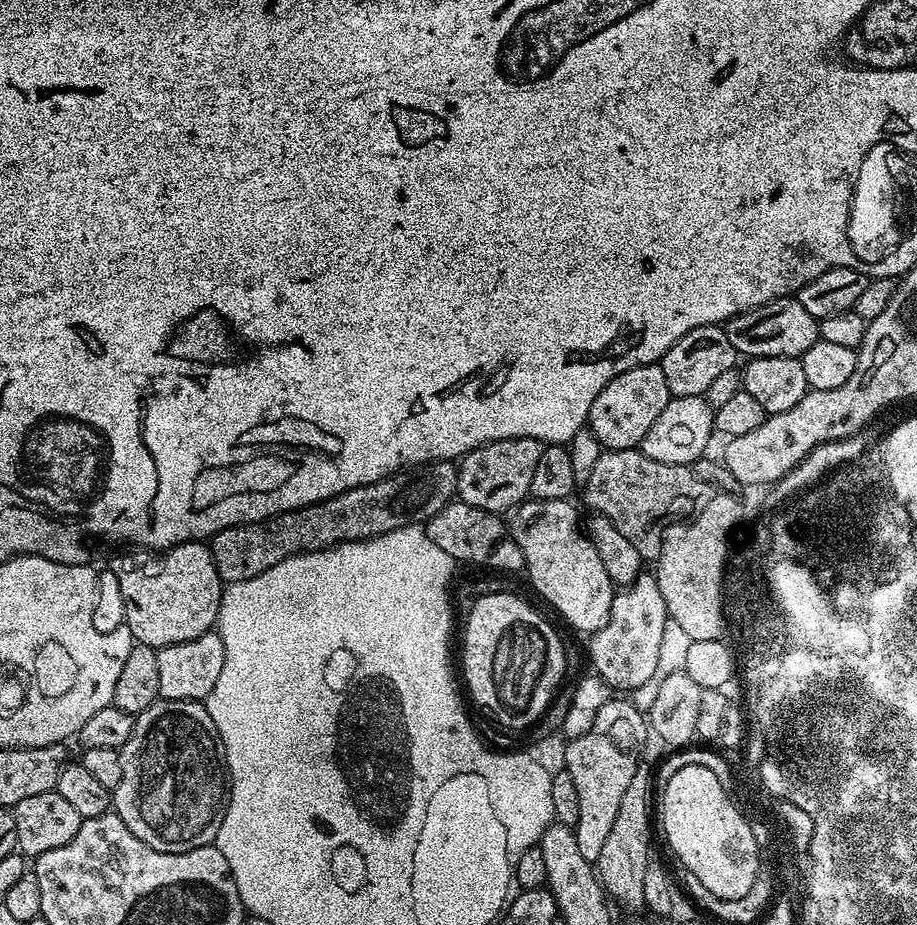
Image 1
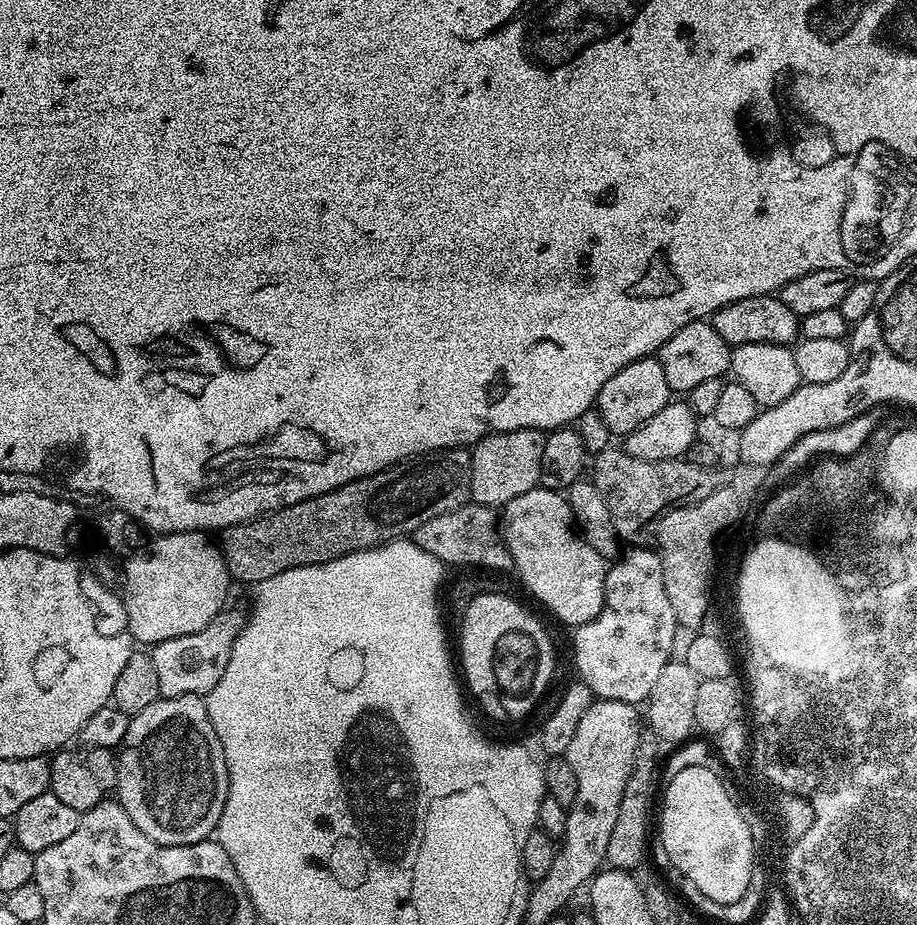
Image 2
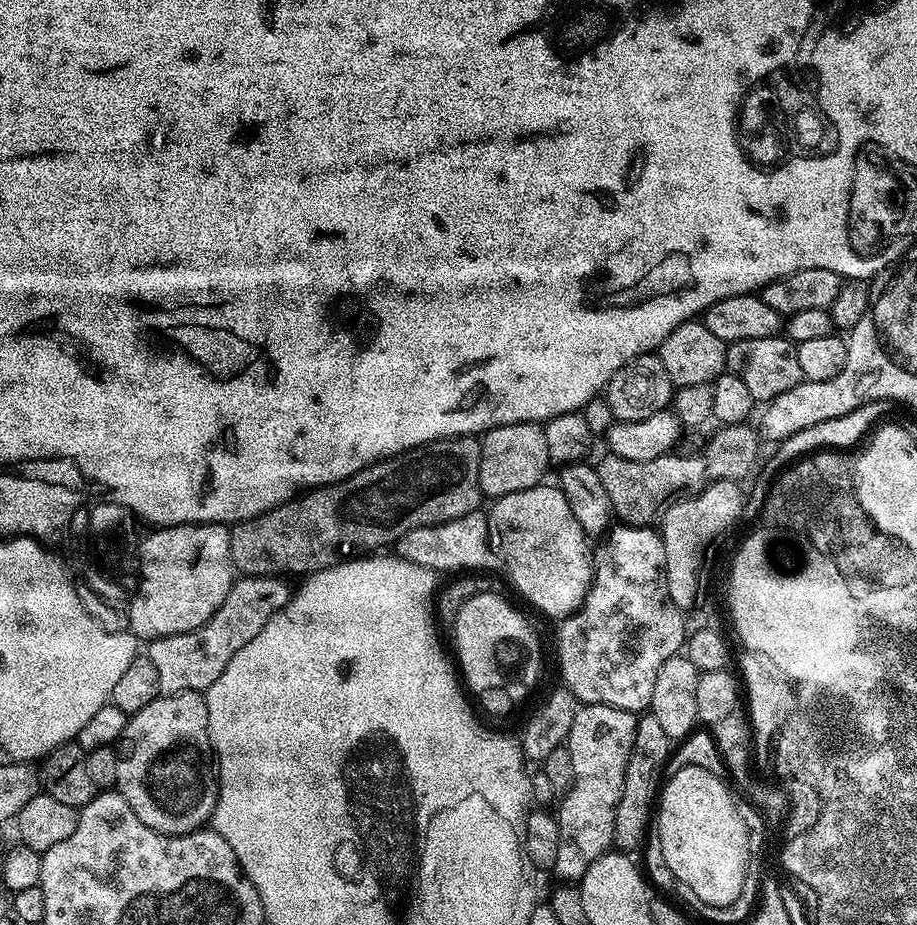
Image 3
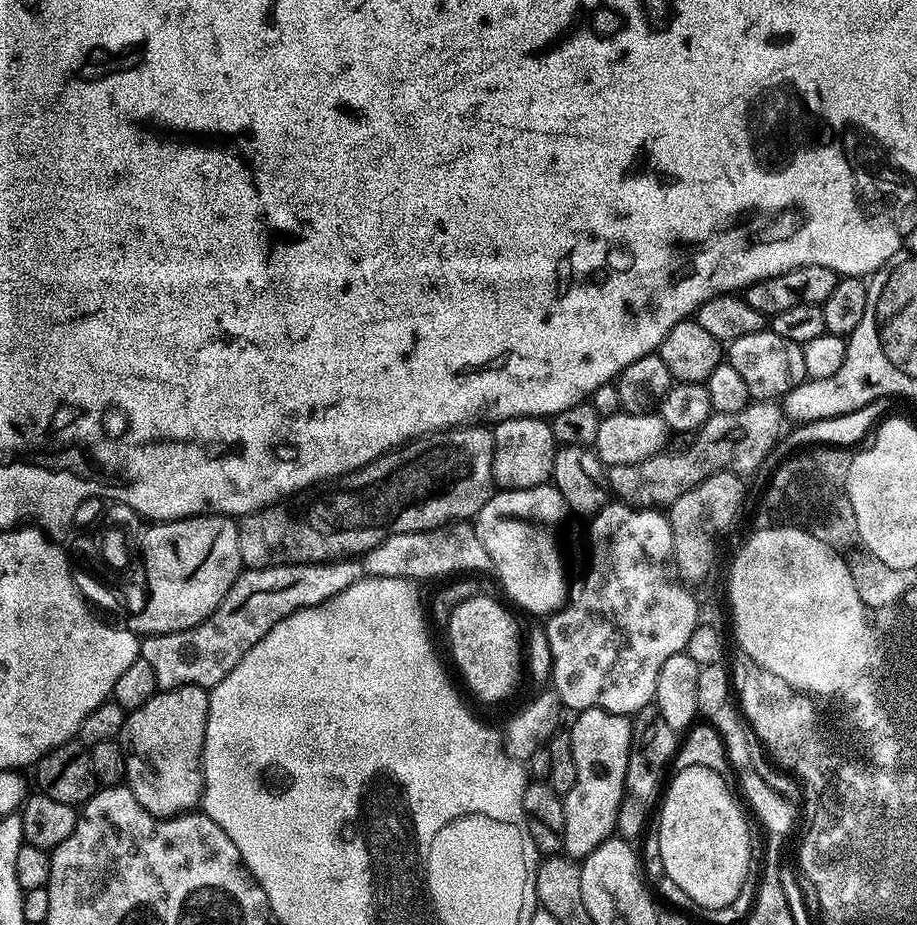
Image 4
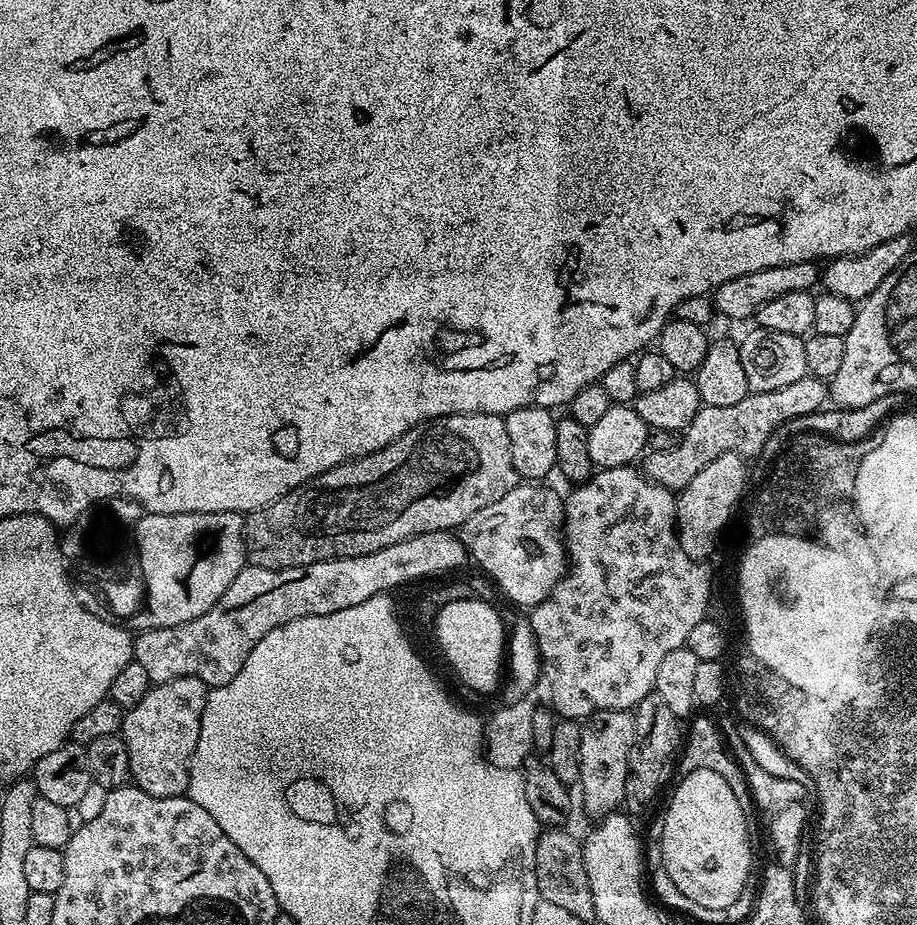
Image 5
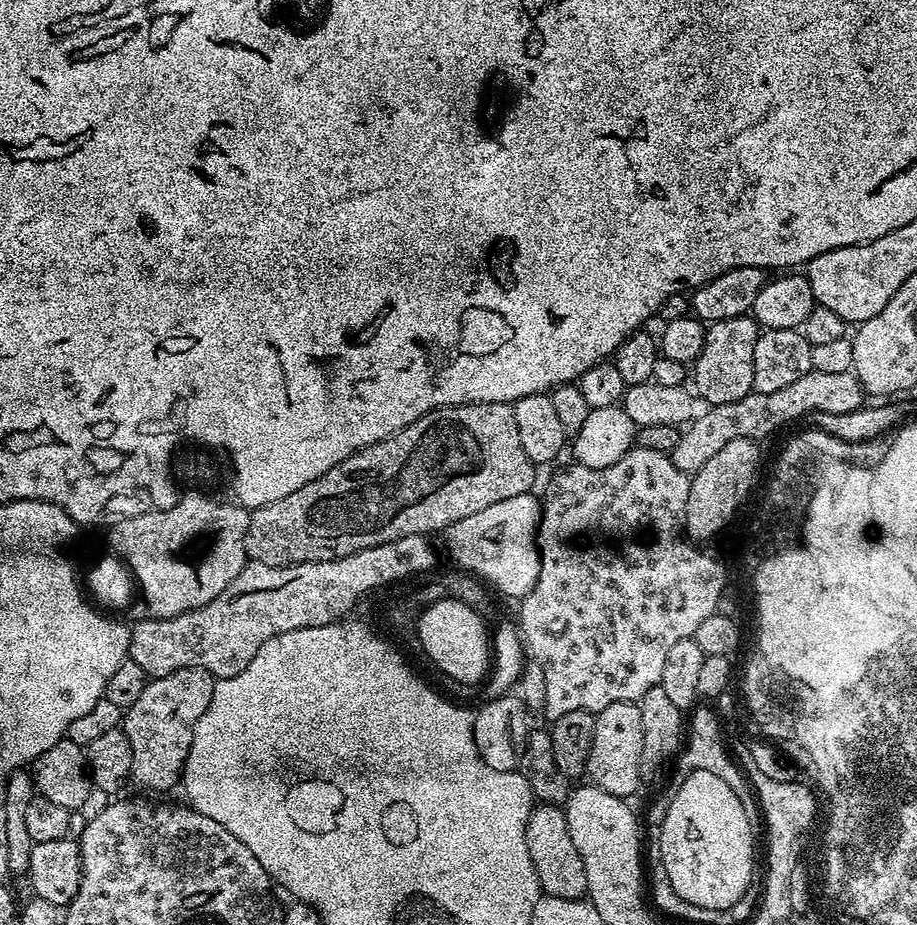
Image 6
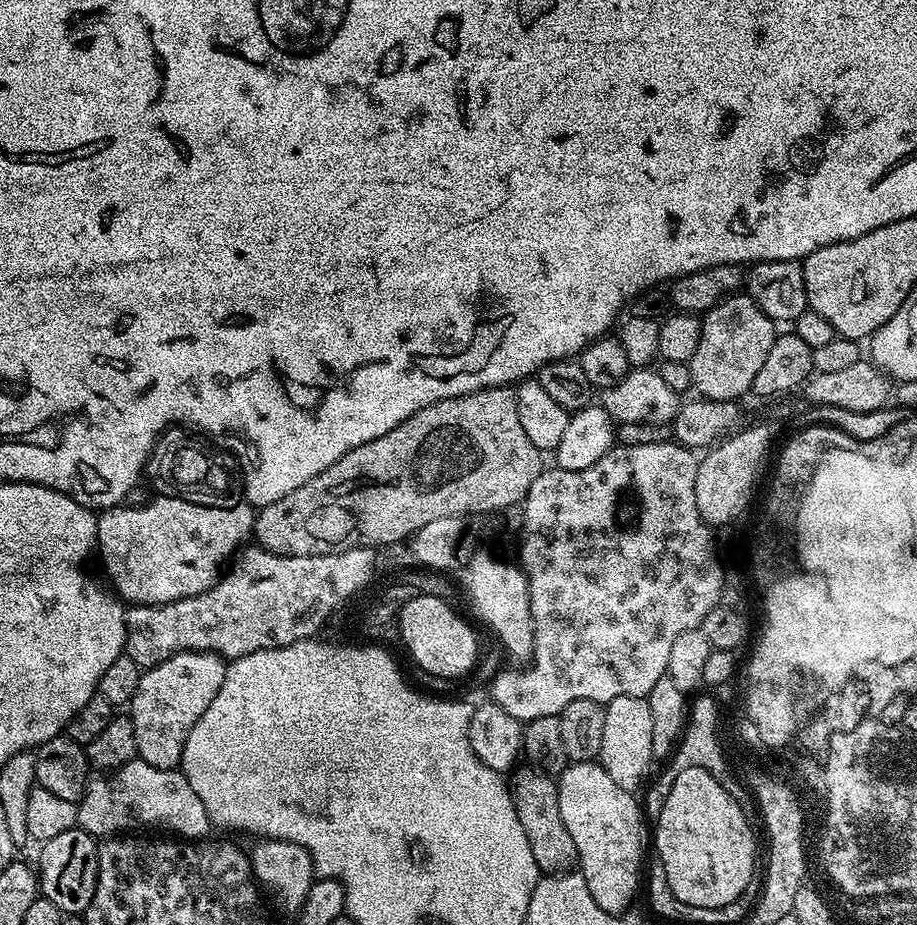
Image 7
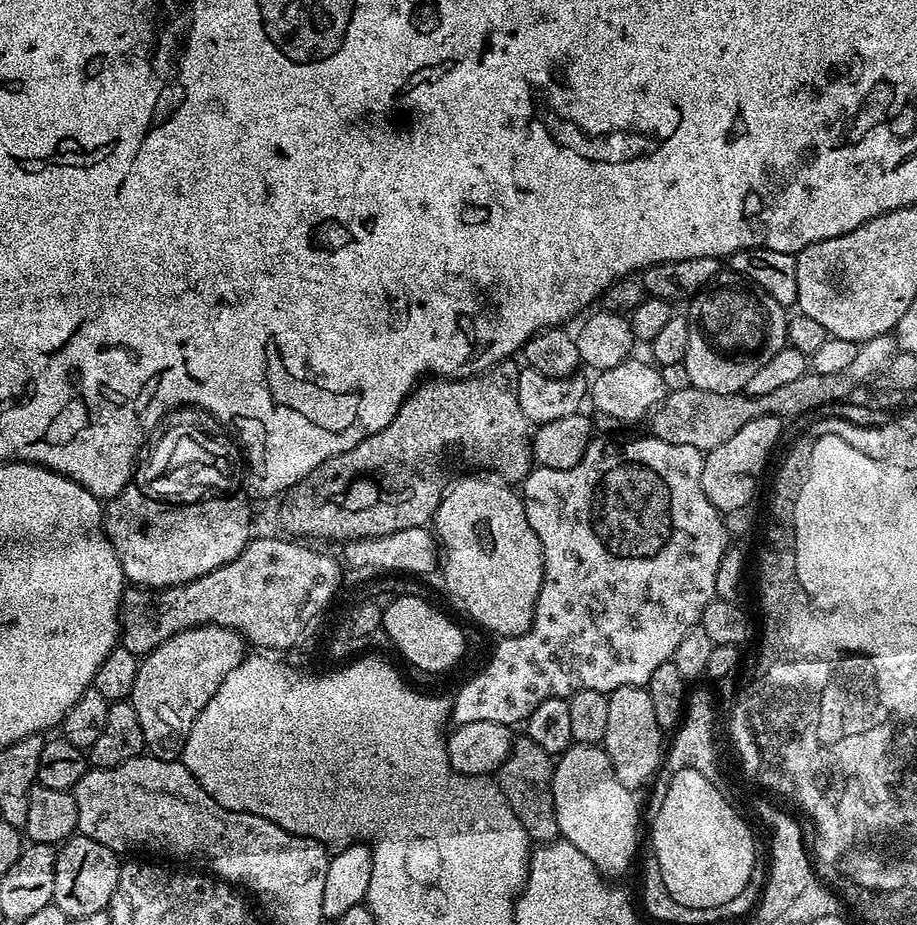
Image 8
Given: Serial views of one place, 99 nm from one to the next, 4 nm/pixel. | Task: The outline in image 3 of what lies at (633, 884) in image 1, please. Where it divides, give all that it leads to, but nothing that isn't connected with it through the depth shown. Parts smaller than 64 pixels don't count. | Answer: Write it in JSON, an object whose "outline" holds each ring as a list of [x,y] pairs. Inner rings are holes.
{"outline":[[[644,714],[637,719],[634,746],[626,762],[626,778],[622,782],[622,798],[614,814],[614,844],[620,850],[639,849],[645,843],[654,820],[654,809],[662,791],[665,768],[674,751],[673,741],[669,740],[666,730],[662,730],[658,718]],[[661,779],[661,780],[660,780]]]}

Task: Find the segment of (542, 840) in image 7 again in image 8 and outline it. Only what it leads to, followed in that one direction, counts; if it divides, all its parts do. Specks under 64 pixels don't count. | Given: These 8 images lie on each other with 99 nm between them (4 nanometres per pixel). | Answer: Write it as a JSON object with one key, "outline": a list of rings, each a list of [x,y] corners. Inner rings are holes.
{"outline":[[[521,736],[513,741],[510,754],[496,773],[496,783],[508,805],[522,822],[529,841],[536,844],[552,843],[559,837],[551,782],[553,767],[554,762],[548,752],[527,736]]]}

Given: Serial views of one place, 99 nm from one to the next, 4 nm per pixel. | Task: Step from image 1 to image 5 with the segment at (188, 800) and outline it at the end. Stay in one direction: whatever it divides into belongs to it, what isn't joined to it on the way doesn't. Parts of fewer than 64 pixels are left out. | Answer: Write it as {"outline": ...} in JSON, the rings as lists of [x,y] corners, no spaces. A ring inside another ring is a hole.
{"outline":[[[179,676],[170,682],[153,684],[148,689],[146,698],[138,702],[138,706],[127,709],[119,735],[126,742],[126,754],[130,754],[130,780],[135,787],[142,789],[154,798],[170,798],[182,796],[188,790],[188,769],[194,750],[198,746],[198,734],[202,722],[202,710],[208,701],[209,687],[198,678]]]}

